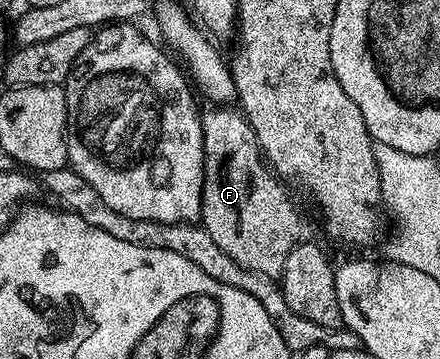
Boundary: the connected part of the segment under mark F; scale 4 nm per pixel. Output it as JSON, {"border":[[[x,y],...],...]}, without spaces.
{"border":[[[210,107],[202,113],[204,183],[200,224],[212,235],[216,247],[224,255],[232,255],[240,267],[278,279],[292,247],[300,241],[298,213],[286,194],[287,186],[268,168],[245,116],[230,108]]]}

